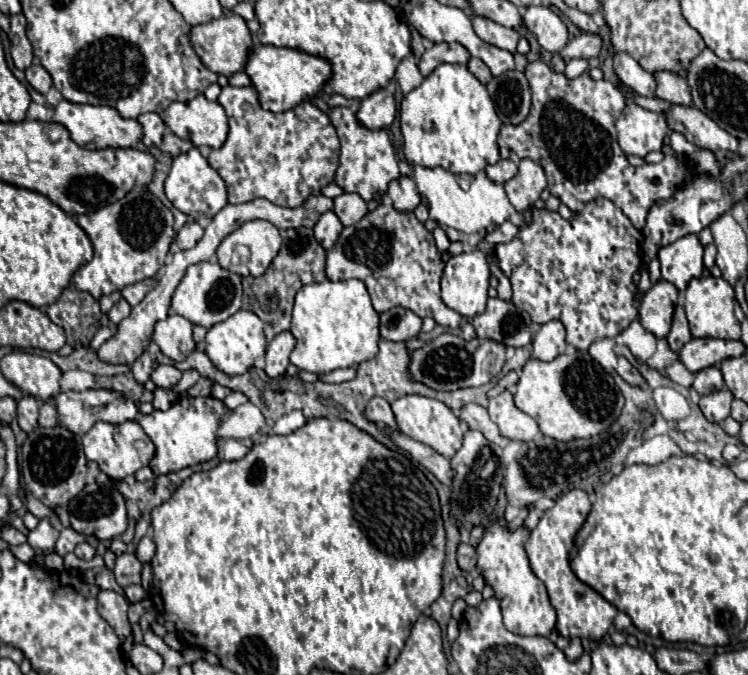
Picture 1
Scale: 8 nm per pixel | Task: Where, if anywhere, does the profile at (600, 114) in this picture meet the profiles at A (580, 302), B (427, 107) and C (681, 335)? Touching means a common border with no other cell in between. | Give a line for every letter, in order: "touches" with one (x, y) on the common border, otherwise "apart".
A: touches (616, 206)
B: touches (499, 131)
C: apart

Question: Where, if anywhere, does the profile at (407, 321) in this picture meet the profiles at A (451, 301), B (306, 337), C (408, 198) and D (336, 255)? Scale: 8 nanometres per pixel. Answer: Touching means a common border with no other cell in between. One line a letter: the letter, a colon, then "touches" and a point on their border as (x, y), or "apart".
A: apart
B: touches (378, 327)
C: apart
D: touches (405, 309)

